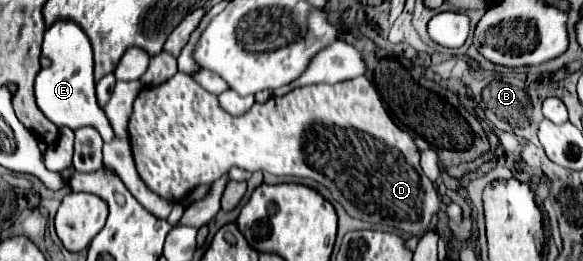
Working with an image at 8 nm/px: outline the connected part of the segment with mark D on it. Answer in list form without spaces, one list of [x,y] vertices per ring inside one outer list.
[[[177,73],[169,81],[143,87],[129,117],[129,141],[137,173],[143,183],[167,201],[183,201],[197,185],[211,185],[233,165],[247,171],[267,171],[273,175],[309,177],[323,183],[345,211],[361,221],[389,225],[407,235],[423,237],[439,211],[439,193],[419,165],[419,149],[409,129],[397,125],[387,113],[381,95],[367,77],[357,77],[337,85],[299,87],[267,103],[255,103],[251,111],[233,117],[225,113],[217,95],[207,93],[191,75]]]

